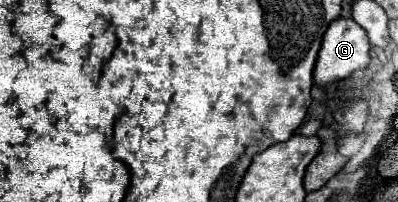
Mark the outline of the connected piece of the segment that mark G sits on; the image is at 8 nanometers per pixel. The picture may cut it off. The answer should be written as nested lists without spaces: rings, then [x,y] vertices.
[[[338,17],[330,23],[330,27],[326,29],[326,35],[322,37],[322,47],[318,51],[318,59],[314,67],[314,81],[318,85],[326,85],[336,79],[346,79],[356,69],[366,69],[368,63],[370,63],[370,41],[366,31],[352,19]]]

